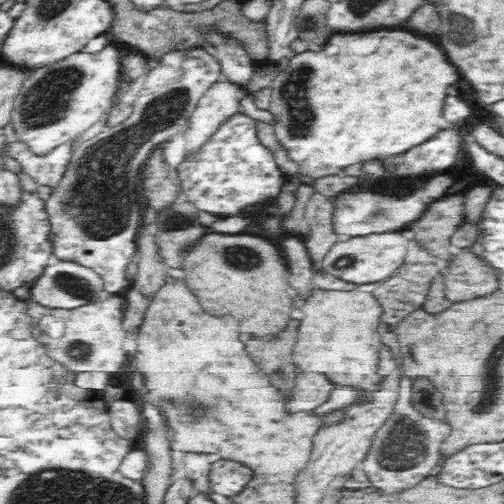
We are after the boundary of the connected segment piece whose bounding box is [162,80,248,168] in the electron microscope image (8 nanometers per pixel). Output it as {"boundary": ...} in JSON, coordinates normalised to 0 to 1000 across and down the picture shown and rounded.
{"boundary":[[[448,159],[425,165],[405,185],[403,196],[395,202],[395,210],[379,226],[365,274],[349,274],[349,278],[341,278],[341,286],[333,286],[333,294],[321,294],[321,300],[325,300],[323,319],[337,317],[345,333],[353,327],[353,321],[359,327],[369,319],[377,319],[377,313],[385,313],[454,234],[480,220],[476,212],[484,206],[490,190],[488,179],[468,173]]]}

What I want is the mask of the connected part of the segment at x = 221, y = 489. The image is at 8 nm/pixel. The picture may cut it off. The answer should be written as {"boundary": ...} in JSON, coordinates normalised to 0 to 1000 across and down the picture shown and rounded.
{"boundary":[[[437,911],[417,925],[415,964],[431,984],[472,980],[500,948],[500,937],[480,921]]]}

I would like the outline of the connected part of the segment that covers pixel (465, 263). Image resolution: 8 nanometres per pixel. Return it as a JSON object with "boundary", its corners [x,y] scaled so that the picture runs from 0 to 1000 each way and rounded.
{"boundary":[[[913,500],[903,512],[917,532],[889,532],[889,542],[877,552],[883,562],[883,591],[895,603],[952,593],[988,577],[986,538],[978,540],[968,528],[929,532],[937,524],[948,524],[948,510],[937,502]]]}

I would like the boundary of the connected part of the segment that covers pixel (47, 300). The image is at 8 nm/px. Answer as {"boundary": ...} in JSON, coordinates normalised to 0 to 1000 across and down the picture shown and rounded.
{"boundary":[[[127,516],[91,528],[73,552],[75,556],[63,560],[63,597],[91,611],[143,615],[192,595],[208,575],[204,552],[196,542],[167,526]]]}

